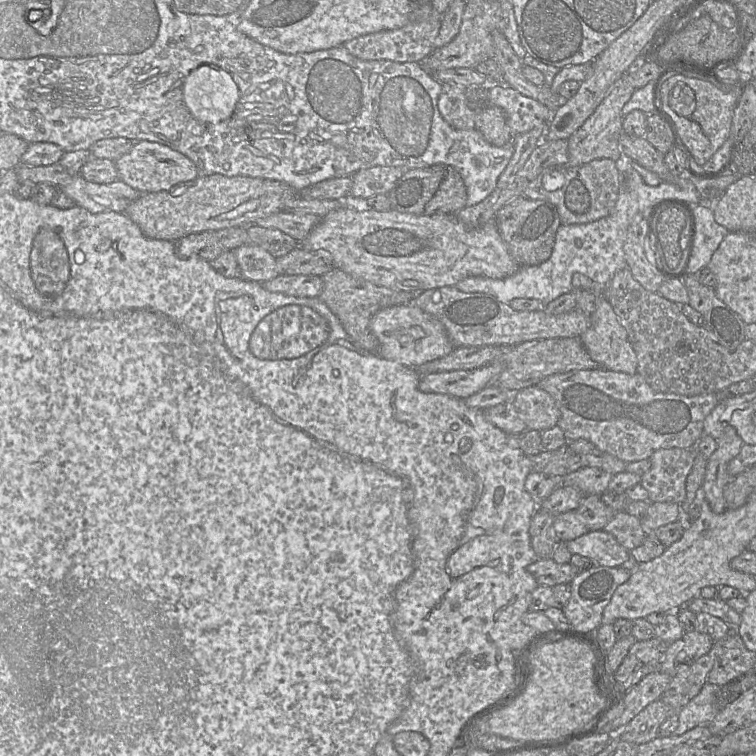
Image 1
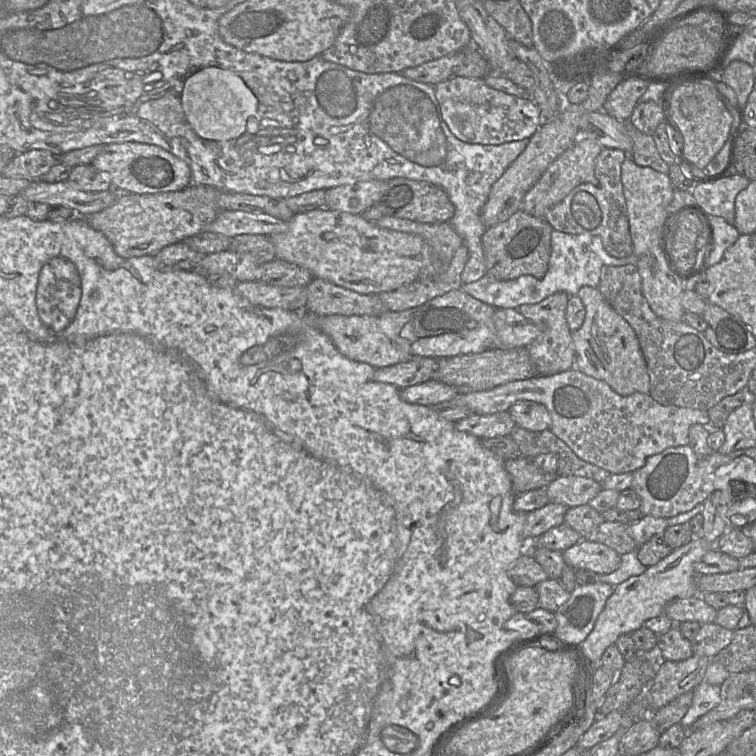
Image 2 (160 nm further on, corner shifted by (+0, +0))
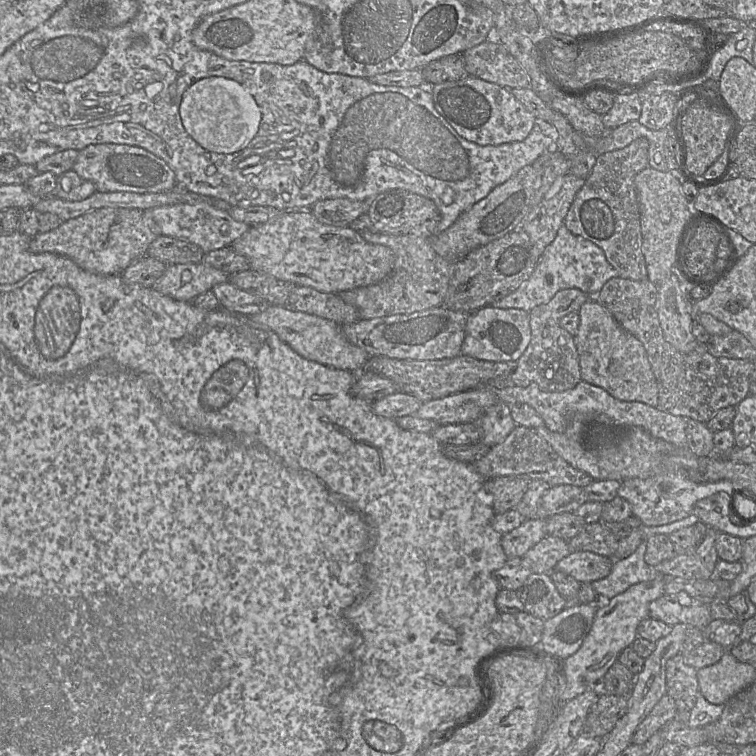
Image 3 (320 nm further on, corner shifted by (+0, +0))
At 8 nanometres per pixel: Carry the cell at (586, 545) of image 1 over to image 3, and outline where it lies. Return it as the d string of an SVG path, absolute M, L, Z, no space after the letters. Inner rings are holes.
M574 551L561 559L555 569L572 576L579 583L592 583L605 578L614 560L589 551Z

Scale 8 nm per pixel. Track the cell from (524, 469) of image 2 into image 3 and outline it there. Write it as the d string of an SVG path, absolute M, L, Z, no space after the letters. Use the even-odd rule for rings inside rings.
M500 476L485 480L484 489L492 497L492 509L495 514L513 509L521 501L528 482L519 476Z

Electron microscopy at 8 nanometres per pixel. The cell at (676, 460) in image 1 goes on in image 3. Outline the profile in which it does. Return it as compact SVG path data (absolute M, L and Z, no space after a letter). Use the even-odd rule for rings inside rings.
M669 472L646 479L633 478L621 483L617 496L631 505L632 515L638 517L643 526L654 527L684 519L693 513L695 504L717 492L734 494L733 483L729 480L695 483L685 474Z

